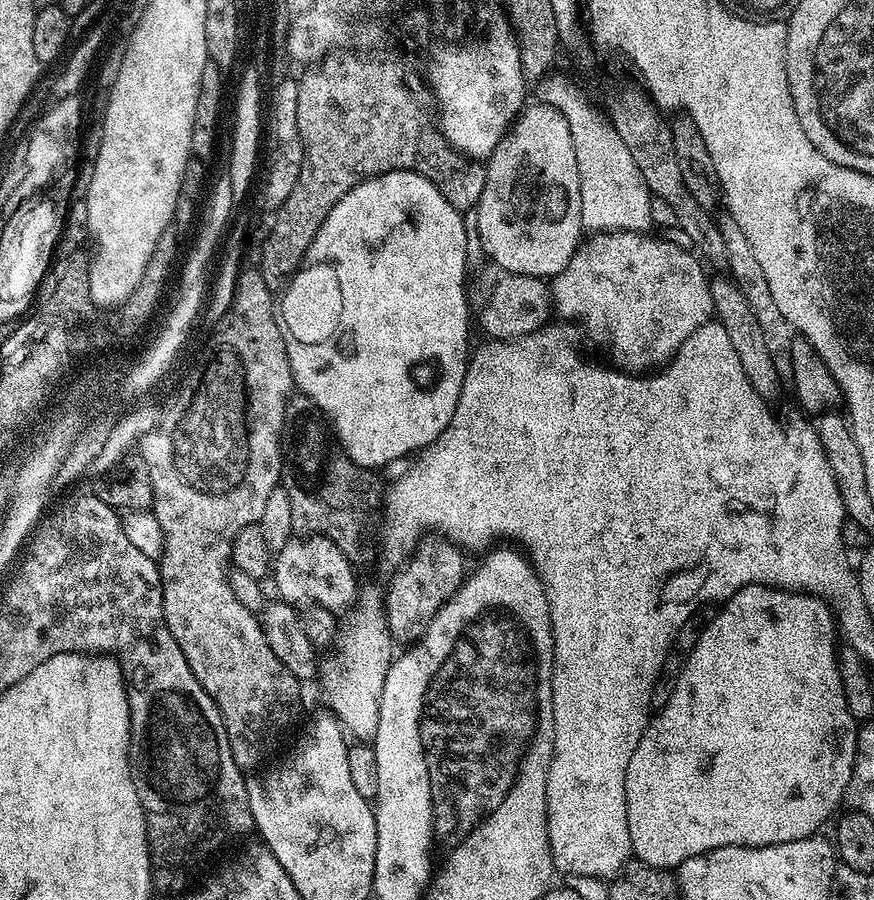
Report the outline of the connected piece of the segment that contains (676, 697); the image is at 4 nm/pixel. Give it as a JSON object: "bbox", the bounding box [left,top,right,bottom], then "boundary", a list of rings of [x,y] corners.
{"bbox":[626,584,858,870],"boundary":[[[751,584],[742,590],[738,590],[733,596],[723,601],[720,613],[713,618],[707,625],[706,623],[700,629],[700,637],[696,645],[692,647],[692,651],[687,653],[684,669],[676,676],[676,681],[672,684],[672,693],[668,696],[668,701],[660,708],[660,713],[653,715],[649,719],[648,725],[644,727],[642,738],[638,742],[638,746],[634,750],[634,758],[630,758],[630,766],[626,766],[626,822],[630,830],[630,846],[632,847],[631,855],[635,857],[639,863],[648,865],[649,868],[658,868],[661,870],[672,870],[679,866],[682,862],[686,862],[686,858],[694,858],[695,856],[704,856],[714,851],[715,848],[725,848],[726,846],[734,846],[735,844],[745,844],[747,848],[761,848],[767,844],[781,844],[782,842],[794,842],[795,840],[805,840],[807,836],[819,833],[820,827],[827,822],[835,810],[838,800],[848,791],[848,783],[852,777],[854,770],[854,758],[856,757],[856,734],[858,724],[852,721],[852,712],[848,709],[850,704],[849,697],[845,696],[842,691],[842,681],[840,676],[835,672],[836,668],[836,648],[832,645],[832,626],[834,630],[834,616],[827,612],[822,605],[808,594],[801,594],[796,590],[785,590],[780,586],[769,586],[766,584]]]}

